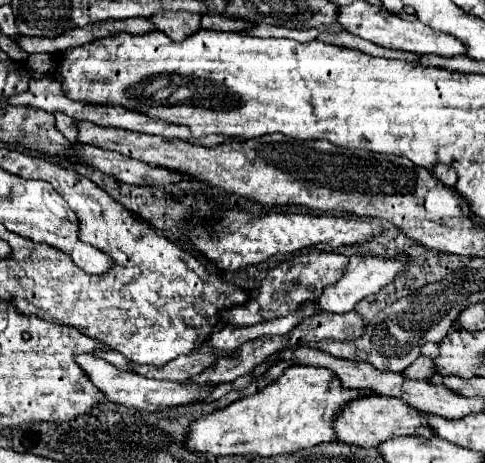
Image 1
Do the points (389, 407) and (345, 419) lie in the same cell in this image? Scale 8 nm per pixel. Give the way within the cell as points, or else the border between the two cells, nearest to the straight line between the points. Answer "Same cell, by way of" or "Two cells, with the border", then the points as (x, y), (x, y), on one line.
Same cell, by way of (360, 411)

